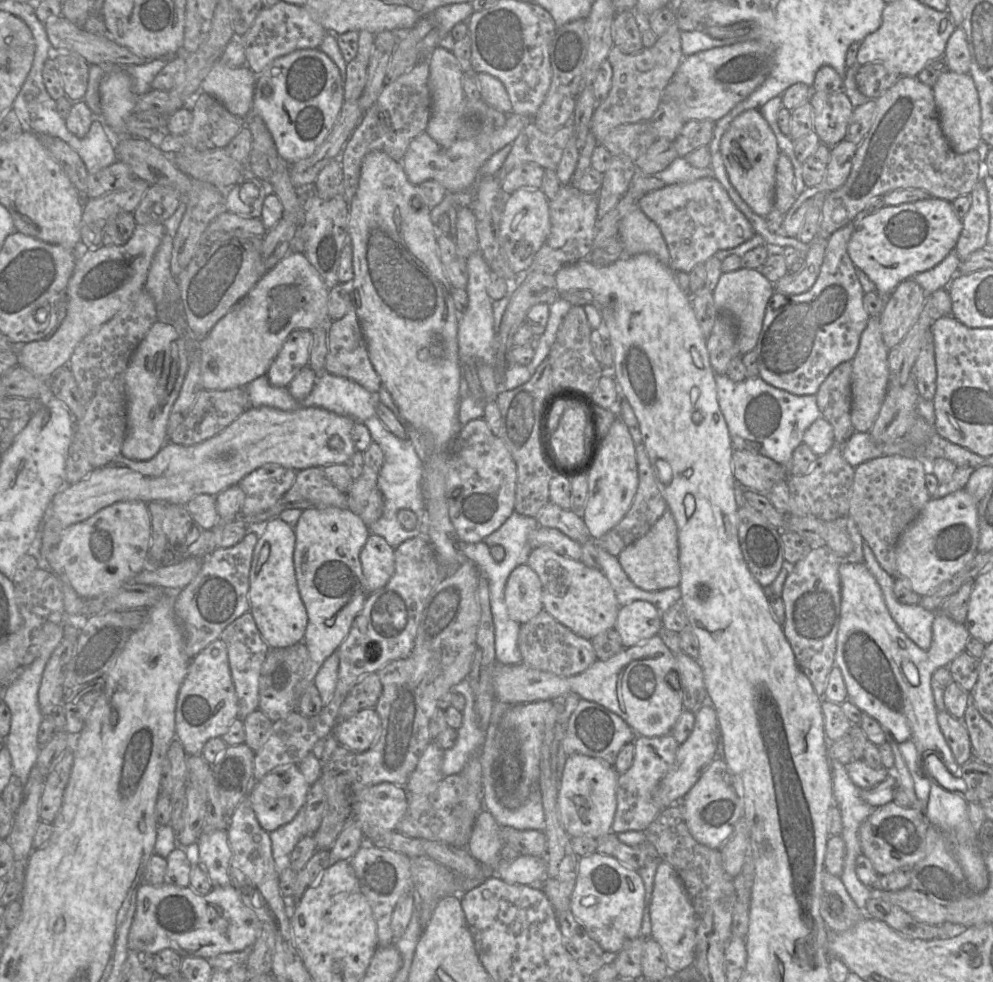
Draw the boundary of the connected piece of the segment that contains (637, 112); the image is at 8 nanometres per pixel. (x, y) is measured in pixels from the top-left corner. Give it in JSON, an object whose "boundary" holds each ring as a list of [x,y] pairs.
{"boundary":[[[672,25],[657,38],[651,48],[643,48],[635,54],[626,54],[613,46],[608,55],[612,67],[612,85],[604,102],[595,107],[590,123],[590,131],[598,144],[614,128],[621,124],[649,122],[662,100],[665,87],[672,80],[683,59],[680,30]]]}

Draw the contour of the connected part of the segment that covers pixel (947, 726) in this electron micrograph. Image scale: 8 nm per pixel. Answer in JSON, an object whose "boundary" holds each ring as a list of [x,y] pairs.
{"boundary":[[[948,711],[937,713],[937,721],[959,766],[972,758],[970,737],[962,720],[953,717]]]}

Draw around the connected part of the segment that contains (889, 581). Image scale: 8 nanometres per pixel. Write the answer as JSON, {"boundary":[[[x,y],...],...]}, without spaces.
{"boundary":[[[865,543],[862,545],[863,563],[875,577],[883,593],[886,607],[901,629],[919,648],[928,650],[932,643],[933,622],[936,612],[920,605],[902,604],[894,596],[894,578],[879,565],[874,553]]]}

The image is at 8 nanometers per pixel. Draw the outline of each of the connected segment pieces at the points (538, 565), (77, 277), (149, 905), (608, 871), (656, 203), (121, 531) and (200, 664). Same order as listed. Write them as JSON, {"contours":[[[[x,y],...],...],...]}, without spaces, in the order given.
{"contours":[[[[547,547],[532,549],[526,565],[540,579],[543,610],[560,624],[586,640],[614,629],[620,605],[610,582],[599,569],[560,556]]],[[[136,224],[132,236],[124,245],[100,245],[97,249],[90,249],[77,258],[66,292],[66,315],[64,319],[46,338],[16,345],[18,366],[26,368],[42,380],[49,380],[55,371],[68,365],[74,349],[89,333],[110,320],[127,306],[133,297],[145,289],[152,260],[164,234],[165,227],[163,224]]],[[[143,883],[137,891],[128,948],[130,952],[144,951],[153,955],[170,948],[182,958],[209,959],[225,952],[248,951],[256,942],[262,926],[232,885],[213,888],[207,895],[200,896],[189,886]]],[[[595,852],[579,859],[579,870],[570,897],[570,910],[608,956],[616,955],[626,941],[640,935],[645,887],[638,871],[617,859]]],[[[715,177],[700,178],[694,182],[666,185],[642,195],[637,204],[642,212],[660,229],[670,254],[670,267],[675,272],[690,273],[699,264],[705,264],[721,250],[735,248],[756,233],[746,216],[735,206],[722,184]]],[[[115,502],[102,508],[90,518],[67,527],[57,547],[48,554],[47,567],[59,577],[65,577],[81,597],[96,597],[133,582],[134,577],[146,568],[151,537],[152,522],[147,503]]],[[[217,639],[190,659],[187,674],[181,684],[175,709],[176,737],[188,755],[202,755],[208,739],[221,737],[238,717],[238,700],[232,681],[228,651]]]]}

